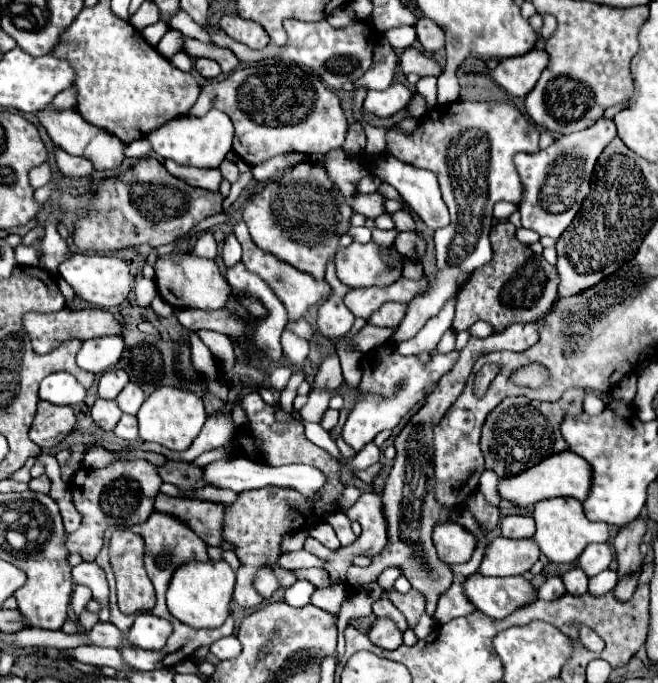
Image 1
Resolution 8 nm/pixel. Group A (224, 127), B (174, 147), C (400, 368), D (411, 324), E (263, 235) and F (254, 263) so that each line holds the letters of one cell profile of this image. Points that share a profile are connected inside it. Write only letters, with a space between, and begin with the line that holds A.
A B
C
D
E
F

